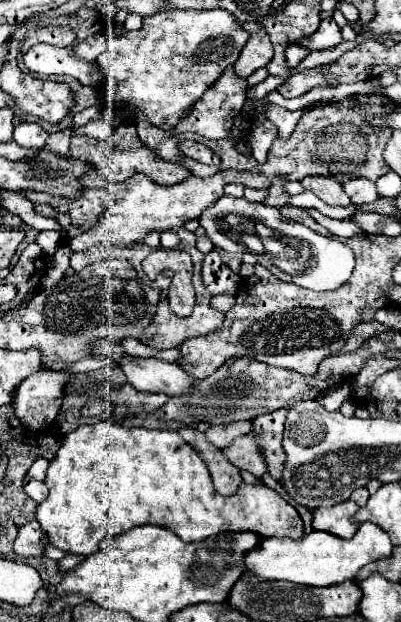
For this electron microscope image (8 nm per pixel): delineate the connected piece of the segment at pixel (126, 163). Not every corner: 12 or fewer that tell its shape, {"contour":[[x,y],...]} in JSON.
{"contour":[[134,122],[113,140],[71,138],[71,156],[91,162],[107,184],[137,172],[163,186],[189,170],[141,144]]}

